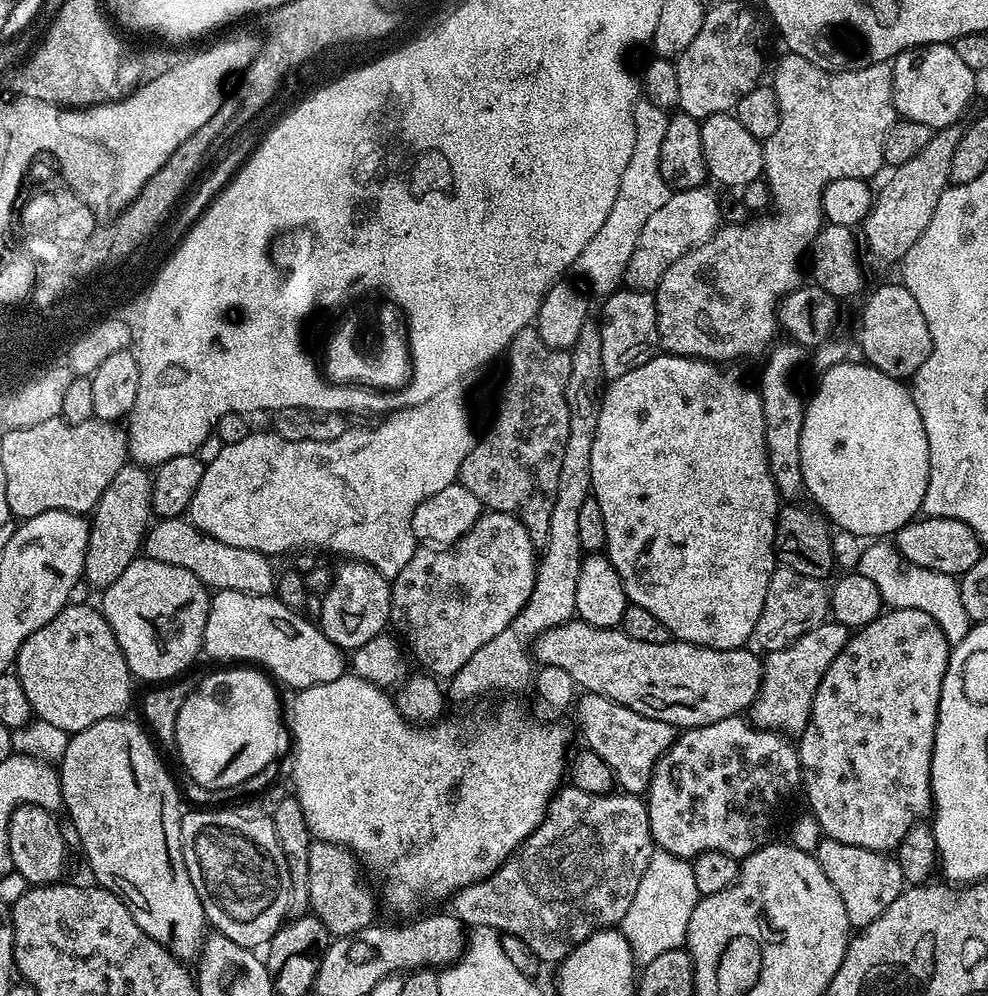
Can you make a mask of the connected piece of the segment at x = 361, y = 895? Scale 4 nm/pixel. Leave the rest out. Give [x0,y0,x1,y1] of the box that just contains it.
[308,839,376,937]

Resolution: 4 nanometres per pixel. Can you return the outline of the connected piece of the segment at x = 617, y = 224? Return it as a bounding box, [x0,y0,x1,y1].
[574,98,670,298]

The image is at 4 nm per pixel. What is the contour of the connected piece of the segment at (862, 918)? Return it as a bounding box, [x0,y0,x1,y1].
[814,838,906,929]

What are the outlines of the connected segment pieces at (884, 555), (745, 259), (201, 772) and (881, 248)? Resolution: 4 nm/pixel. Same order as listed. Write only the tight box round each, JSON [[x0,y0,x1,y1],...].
[[855,540,972,645],[654,52,896,362],[174,666,280,789],[862,128,961,264]]

